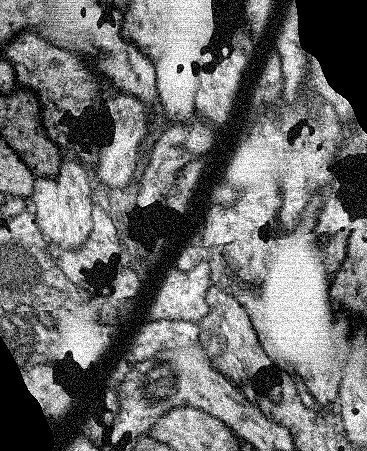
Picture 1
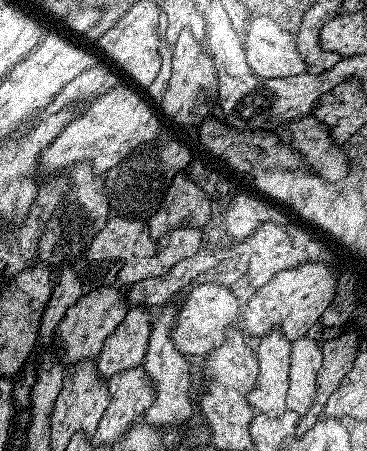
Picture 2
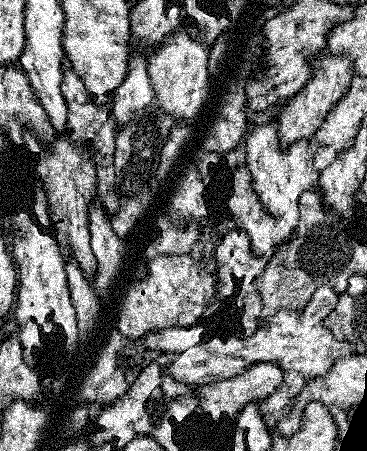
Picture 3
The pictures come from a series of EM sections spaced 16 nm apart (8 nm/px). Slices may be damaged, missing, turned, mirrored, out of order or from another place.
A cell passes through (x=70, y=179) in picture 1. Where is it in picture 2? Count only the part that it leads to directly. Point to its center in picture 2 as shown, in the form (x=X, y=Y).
(x=296, y=301)

